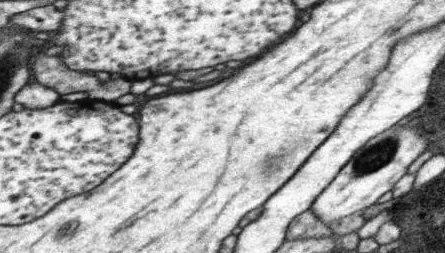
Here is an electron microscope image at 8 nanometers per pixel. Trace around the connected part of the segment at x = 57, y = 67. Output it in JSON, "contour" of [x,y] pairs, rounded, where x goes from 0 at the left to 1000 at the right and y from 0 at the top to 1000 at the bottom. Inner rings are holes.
{"contour":[[[99,198],[83,206],[81,225],[72,233],[72,292],[81,296],[90,332],[126,356],[135,375],[193,360],[202,391],[229,399],[252,399],[274,375],[288,375],[297,344],[297,320],[279,320],[270,304],[229,336],[213,296],[207,304],[207,289],[153,273],[139,249],[135,217],[108,221]]]}

